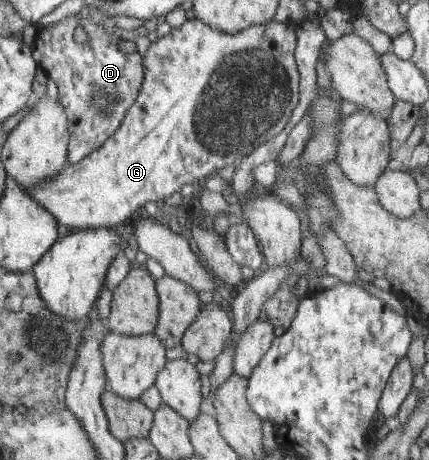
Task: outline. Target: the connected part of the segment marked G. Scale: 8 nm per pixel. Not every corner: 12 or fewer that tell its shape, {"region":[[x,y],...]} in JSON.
{"region":[[297,23],[150,44],[116,135],[28,187],[114,227],[278,136]]}

